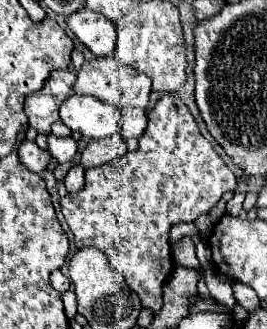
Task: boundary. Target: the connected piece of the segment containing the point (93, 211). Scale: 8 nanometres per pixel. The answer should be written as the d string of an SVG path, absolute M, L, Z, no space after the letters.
M163 95L149 111L149 125L139 139L139 149L125 153L117 161L85 171L85 187L61 199L61 211L73 233L77 249L95 247L111 259L121 271L129 287L139 295L143 307L157 313L163 305L161 287L167 281L173 261L169 247L169 229L175 223L193 223L199 215L207 215L225 191L235 191L237 181L233 171L215 153L211 143L199 133L195 119L177 95Z

